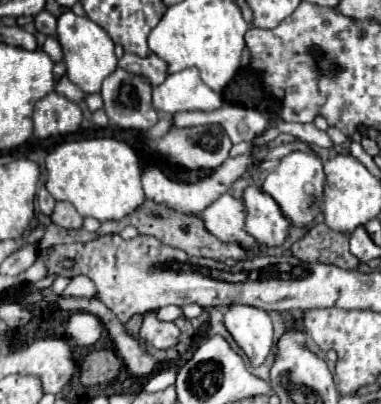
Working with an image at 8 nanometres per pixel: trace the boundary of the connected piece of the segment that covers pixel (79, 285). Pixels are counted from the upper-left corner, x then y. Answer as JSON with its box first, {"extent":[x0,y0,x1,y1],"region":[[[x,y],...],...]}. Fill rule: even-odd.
{"extent":[62,274,96,298],"region":[[[78,274],[72,278],[72,282],[66,286],[66,290],[62,292],[64,296],[76,296],[76,298],[96,298],[96,286],[94,282],[84,276],[84,274]]]}

